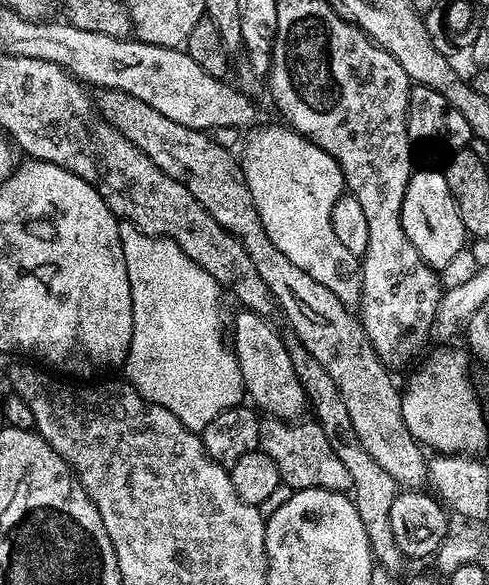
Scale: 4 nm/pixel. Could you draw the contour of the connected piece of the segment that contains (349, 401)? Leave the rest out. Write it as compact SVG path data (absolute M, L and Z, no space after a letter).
M100 89L93 105L103 120L117 131L121 131L121 135L125 135L125 139L132 141L157 168L165 171L169 179L181 182L194 195L197 203L201 203L201 207L205 207L205 211L209 211L209 215L213 215L213 219L217 219L217 223L225 227L225 231L233 234L241 243L241 247L245 247L245 251L249 251L249 259L253 259L253 267L257 267L265 287L269 287L276 306L281 313L283 309L284 315L287 316L287 321L291 324L290 332L301 339L309 355L313 355L313 359L317 359L317 363L325 367L329 379L337 383L337 391L341 391L341 399L345 399L345 407L349 411L349 419L353 419L353 431L357 431L357 439L361 439L361 447L365 447L365 451L369 451L369 455L377 459L377 464L387 474L393 475L396 485L411 491L422 490L427 480L429 457L428 454L423 454L424 446L416 441L415 436L405 427L405 419L401 415L401 393L397 385L395 389L390 375L387 374L390 373L388 366L384 365L377 351L373 351L367 333L356 314L354 317L351 314L354 312L343 305L337 299L337 295L333 295L333 291L321 287L321 283L305 275L301 267L289 263L289 259L285 259L285 255L277 251L273 239L265 235L265 226L261 223L261 215L257 215L257 207L253 207L253 195L249 195L249 187L243 178L240 162L236 158L235 161L231 158L232 150L219 146L204 130L185 127L181 123L173 123L173 119L165 119L161 111L153 111L149 103L141 103L141 99L125 91Z

